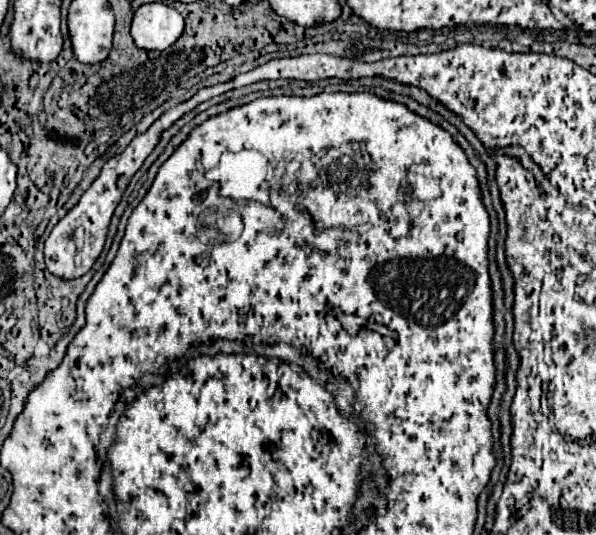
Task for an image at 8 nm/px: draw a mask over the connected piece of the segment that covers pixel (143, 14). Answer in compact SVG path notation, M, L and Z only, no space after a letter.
M165 2L143 4L131 24L131 36L143 50L165 50L183 34L183 16Z

